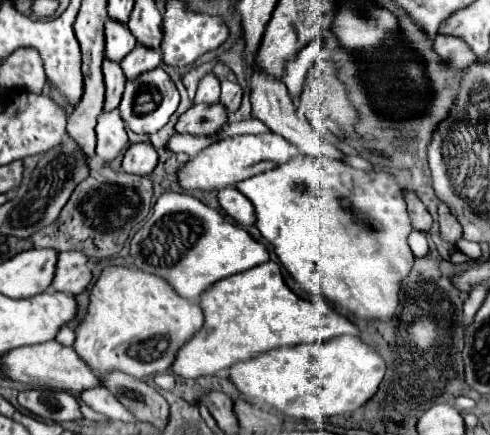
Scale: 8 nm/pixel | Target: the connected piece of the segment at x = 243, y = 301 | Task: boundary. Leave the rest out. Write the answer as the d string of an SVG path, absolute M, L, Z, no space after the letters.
M276 262L234 274L206 288L200 294L204 312L202 328L176 352L172 372L182 378L200 378L218 374L232 364L274 350L306 342L322 342L342 334L358 336L358 328L326 304L326 300L302 300L286 284Z

